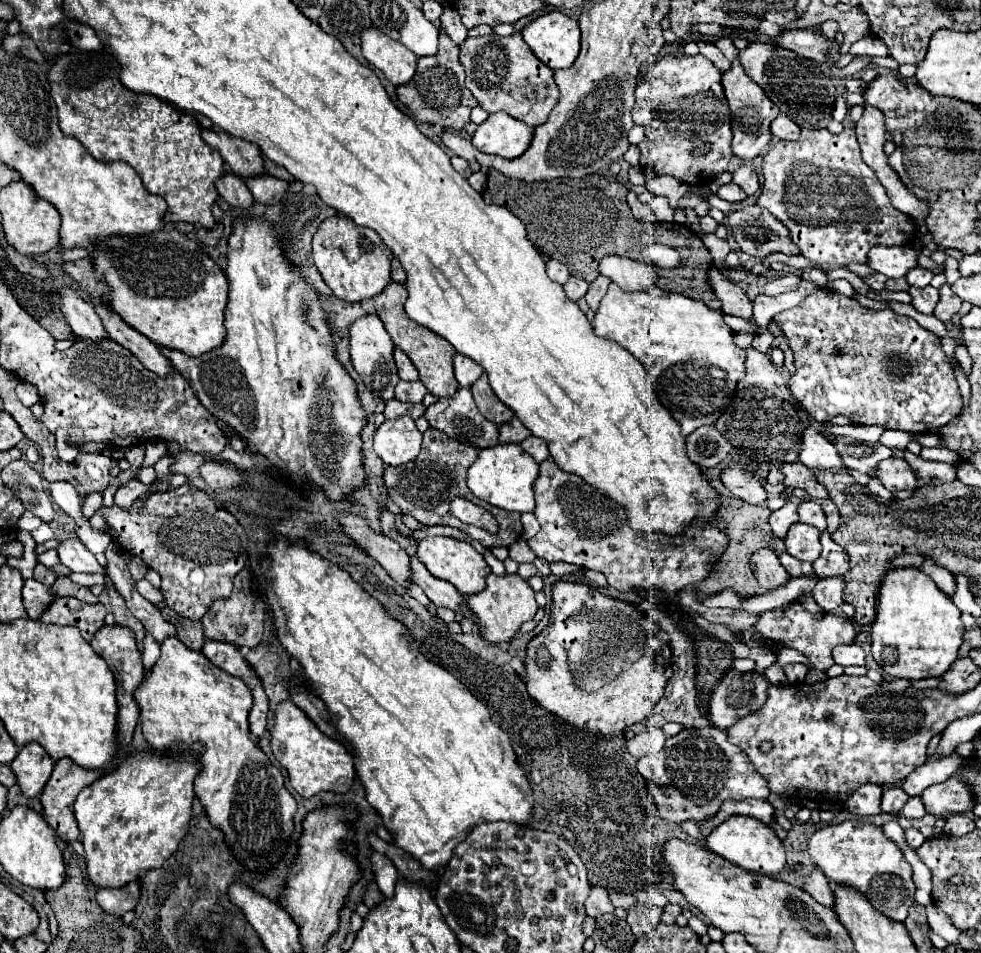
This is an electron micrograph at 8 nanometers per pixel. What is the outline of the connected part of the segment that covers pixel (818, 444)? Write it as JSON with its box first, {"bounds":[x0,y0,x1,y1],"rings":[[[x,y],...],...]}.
{"bounds":[799,427,843,471],"rings":[[[807,427],[801,437],[801,451],[799,461],[809,469],[831,469],[839,471],[843,469],[841,457],[831,441],[827,441],[817,429]]]}

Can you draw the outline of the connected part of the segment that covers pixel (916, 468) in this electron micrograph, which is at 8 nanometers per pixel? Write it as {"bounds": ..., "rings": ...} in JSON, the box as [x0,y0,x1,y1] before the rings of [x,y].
{"bounds":[905,451,955,485],"rings":[[[905,451],[905,461],[911,465],[917,485],[943,485],[951,483],[955,479],[955,467],[947,463],[937,463],[937,461],[925,461],[919,455],[913,455]]]}

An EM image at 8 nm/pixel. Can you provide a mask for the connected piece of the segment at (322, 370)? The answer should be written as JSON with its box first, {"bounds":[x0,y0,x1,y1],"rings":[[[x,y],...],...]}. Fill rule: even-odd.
{"bounds":[161,217,367,501],"rings":[[[261,217],[233,219],[225,273],[229,279],[225,345],[197,359],[163,347],[161,351],[171,359],[173,367],[189,379],[203,407],[207,407],[213,417],[233,427],[251,453],[263,455],[285,475],[299,475],[301,483],[323,489],[325,497],[331,501],[351,501],[355,489],[365,481],[361,429],[367,423],[367,415],[359,403],[357,383],[335,357],[331,327],[315,289],[301,279],[295,267],[287,265],[283,245],[273,225]]]}

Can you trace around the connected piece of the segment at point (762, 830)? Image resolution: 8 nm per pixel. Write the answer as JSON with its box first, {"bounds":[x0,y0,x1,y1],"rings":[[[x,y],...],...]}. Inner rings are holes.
{"bounds":[707,815,785,873],"rings":[[[733,815],[727,821],[723,821],[719,827],[715,827],[709,835],[707,835],[707,847],[709,851],[721,855],[723,859],[747,869],[747,871],[755,871],[755,873],[779,873],[785,869],[785,849],[781,845],[781,839],[775,835],[775,831],[771,827],[767,827],[761,821],[755,821],[751,817],[745,815]]]}

